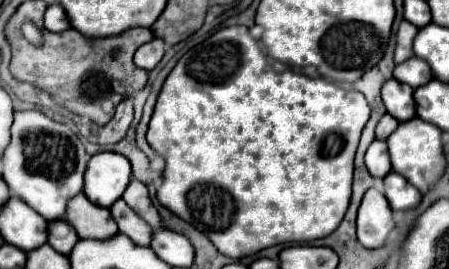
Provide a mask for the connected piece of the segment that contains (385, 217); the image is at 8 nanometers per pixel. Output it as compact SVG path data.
M371 187L361 201L357 211L357 239L367 249L377 249L385 243L389 231L395 227L391 207L385 195Z

